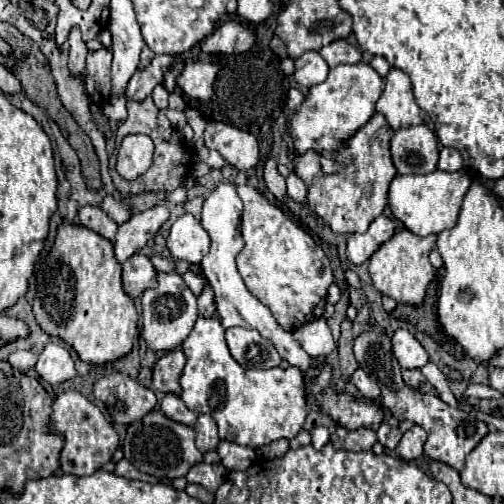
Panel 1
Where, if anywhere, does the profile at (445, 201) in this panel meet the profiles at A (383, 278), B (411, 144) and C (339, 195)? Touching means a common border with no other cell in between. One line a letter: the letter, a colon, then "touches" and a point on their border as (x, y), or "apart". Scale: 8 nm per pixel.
A: touches (417, 234)
B: touches (416, 173)
C: touches (388, 189)

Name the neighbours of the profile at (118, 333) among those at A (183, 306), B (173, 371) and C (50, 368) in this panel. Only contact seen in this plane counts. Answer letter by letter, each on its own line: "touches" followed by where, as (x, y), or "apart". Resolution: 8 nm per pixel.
A: touches (139, 326)
B: apart
C: touches (61, 341)

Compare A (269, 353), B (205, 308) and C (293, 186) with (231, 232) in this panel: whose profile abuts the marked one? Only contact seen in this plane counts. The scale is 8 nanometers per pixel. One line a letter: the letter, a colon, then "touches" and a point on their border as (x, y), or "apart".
A: touches (261, 335)
B: touches (213, 300)
C: apart

